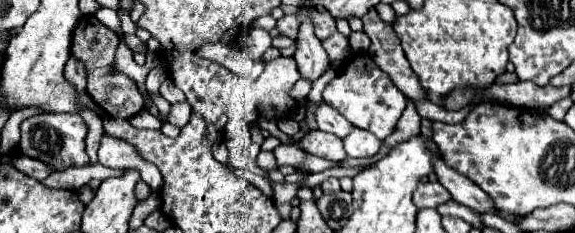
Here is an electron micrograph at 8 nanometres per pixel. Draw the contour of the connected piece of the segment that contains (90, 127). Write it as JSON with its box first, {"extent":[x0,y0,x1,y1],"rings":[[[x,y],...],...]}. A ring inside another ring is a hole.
{"extent":[79,108,103,164],"rings":[[[81,108],[79,110],[79,116],[87,124],[87,138],[85,138],[85,142],[87,142],[89,162],[91,164],[97,164],[97,146],[99,146],[101,134],[103,134],[103,122],[101,122],[101,118],[93,110],[87,110],[87,108]]]}

